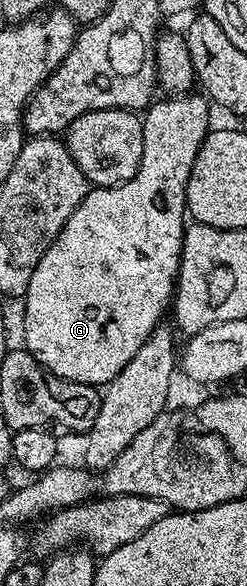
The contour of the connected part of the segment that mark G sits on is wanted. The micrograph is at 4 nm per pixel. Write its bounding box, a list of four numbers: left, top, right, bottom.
[22,93,210,385]

